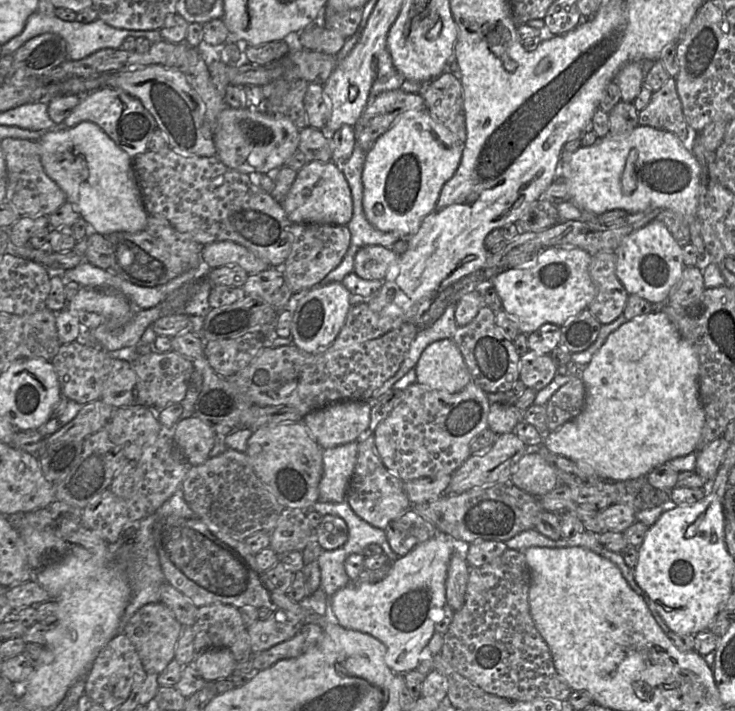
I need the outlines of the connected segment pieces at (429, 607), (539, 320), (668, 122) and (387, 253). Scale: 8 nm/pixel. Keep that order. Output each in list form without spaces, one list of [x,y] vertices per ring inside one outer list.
[[[438,533],[436,536],[420,543],[413,548],[405,556],[398,557],[392,563],[392,567],[388,575],[381,581],[376,583],[362,583],[360,585],[353,585],[349,583],[347,586],[337,590],[334,595],[329,598],[329,612],[332,618],[343,628],[360,631],[373,636],[382,642],[386,647],[385,662],[387,666],[395,674],[405,674],[409,671],[415,670],[423,658],[423,650],[428,645],[431,637],[435,631],[436,624],[439,623],[444,617],[444,606],[446,605],[446,577],[451,556],[455,551],[461,551],[461,546],[468,544],[465,542],[458,542],[456,539],[445,533]]]
[[[553,246],[540,251],[534,261],[526,266],[507,269],[495,275],[491,281],[501,299],[502,309],[514,319],[520,333],[529,335],[547,323],[561,327],[569,318],[588,309],[596,295],[589,274],[590,262],[591,255],[583,249],[576,246]]]
[[[670,77],[660,90],[653,92],[649,104],[638,113],[638,123],[672,132],[687,144],[691,131],[683,113],[675,78]]]
[[[380,245],[361,248],[354,259],[354,272],[365,280],[384,280],[389,268],[399,258],[392,249]]]

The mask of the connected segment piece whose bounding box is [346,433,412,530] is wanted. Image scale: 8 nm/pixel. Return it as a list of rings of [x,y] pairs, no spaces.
[[[366,433],[358,442],[357,460],[346,501],[364,521],[385,530],[392,520],[409,510],[412,504],[405,493],[404,481],[394,476],[383,464],[377,451],[374,434]]]

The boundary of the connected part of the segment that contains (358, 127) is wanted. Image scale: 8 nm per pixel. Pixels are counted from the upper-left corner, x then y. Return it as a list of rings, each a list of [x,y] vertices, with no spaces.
[[[401,89],[385,91],[371,99],[355,124],[356,145],[369,152],[376,140],[407,111],[424,110],[425,102],[419,93],[406,93]]]

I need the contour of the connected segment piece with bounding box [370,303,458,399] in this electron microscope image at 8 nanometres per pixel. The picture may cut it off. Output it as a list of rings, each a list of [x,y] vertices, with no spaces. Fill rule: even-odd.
[[[455,303],[449,304],[438,320],[432,325],[418,330],[398,371],[386,380],[381,387],[375,390],[370,399],[378,399],[381,397],[392,389],[393,385],[409,370],[415,368],[421,354],[428,345],[441,339],[453,339],[455,331],[458,328],[455,320],[455,309]]]

